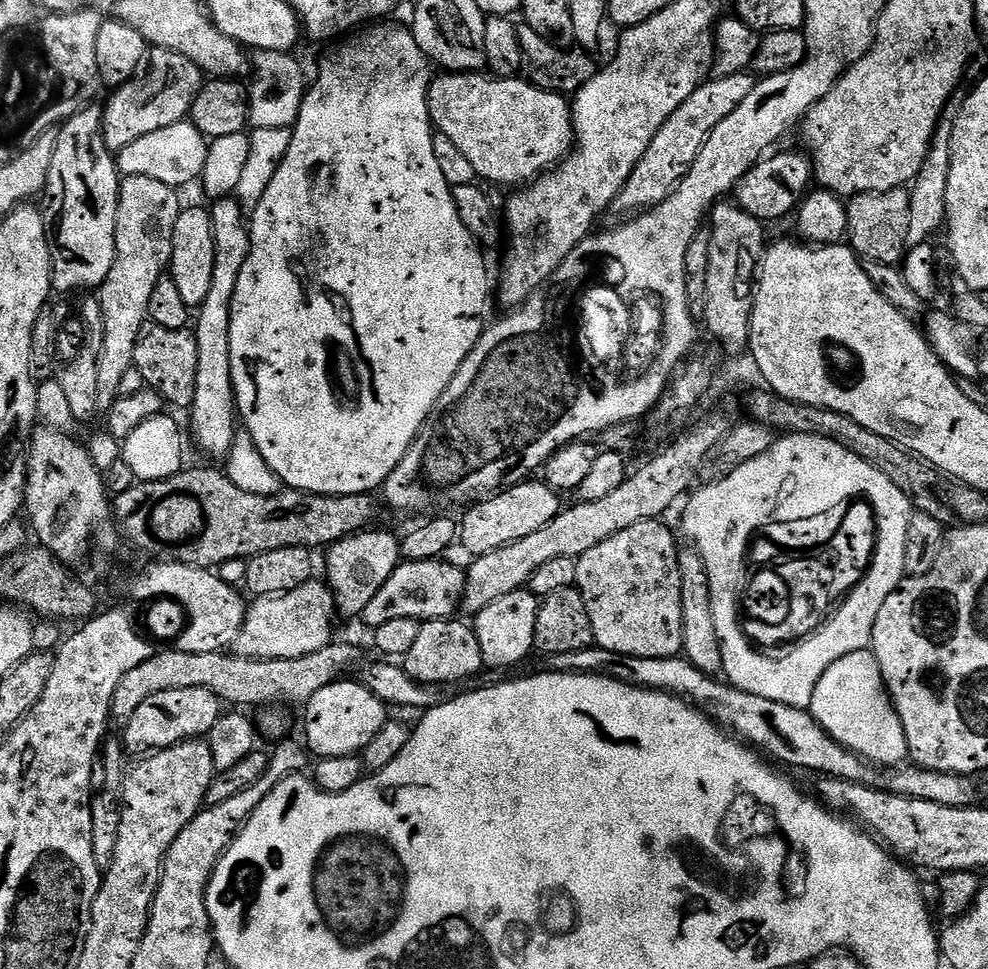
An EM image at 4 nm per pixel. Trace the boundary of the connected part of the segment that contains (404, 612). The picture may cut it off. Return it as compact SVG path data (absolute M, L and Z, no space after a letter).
M447 559L427 560L426 562L414 562L404 560L386 578L382 590L370 598L370 606L366 606L362 617L363 623L369 624L369 629L374 630L378 626L386 626L386 622L395 622L398 618L410 618L411 620L446 620L457 615L464 599L465 569L455 568L447 564Z

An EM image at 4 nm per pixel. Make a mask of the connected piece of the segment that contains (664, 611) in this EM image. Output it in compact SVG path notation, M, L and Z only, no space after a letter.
M660 520L638 522L638 526L630 526L630 530L622 530L622 534L614 534L614 538L606 538L594 550L586 550L576 561L576 588L586 602L586 614L590 614L590 626L594 630L595 647L605 648L607 652L633 656L634 658L670 658L682 652L682 574L680 573L681 549L676 548L676 540L670 529Z

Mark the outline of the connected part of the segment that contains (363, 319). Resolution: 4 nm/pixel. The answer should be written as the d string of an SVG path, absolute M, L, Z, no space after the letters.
M373 22L353 31L347 38L341 39L335 45L337 48L321 62L320 73L317 74L316 81L313 84L311 81L304 96L302 110L298 114L295 124L291 127L292 141L289 149L286 150L274 178L271 178L269 186L266 187L262 200L250 212L252 241L246 258L246 266L242 266L242 274L238 274L238 290L234 290L234 298L232 299L230 370L232 371L232 389L236 395L236 411L242 421L243 431L248 432L250 438L254 438L254 446L258 446L258 454L262 454L262 458L266 458L266 466L270 466L270 470L274 470L274 474L278 474L281 485L298 492L345 496L346 494L362 494L363 492L372 494L383 486L390 478L392 471L398 466L398 462L402 462L406 450L410 450L410 446L415 442L416 435L422 430L426 418L434 410L438 398L442 398L446 386L450 386L454 374L458 374L462 362L466 362L470 350L474 350L474 346L480 341L480 336L486 327L484 311L488 308L488 264L484 261L483 254L480 253L483 252L482 245L472 237L470 230L466 230L466 226L462 226L462 218L458 218L458 206L454 206L454 198L452 197L453 187L446 182L446 174L442 174L442 166L438 166L438 158L434 154L434 129L428 113L428 85L430 83L428 68L430 69L430 61L418 46L411 27L404 25L403 28L400 24L388 23L392 22Z

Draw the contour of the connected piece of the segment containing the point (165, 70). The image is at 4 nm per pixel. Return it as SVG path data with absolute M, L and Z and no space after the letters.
M149 47L148 55L136 73L113 91L116 93L109 98L108 105L103 105L106 146L119 150L146 134L154 134L154 130L187 121L205 83L205 73L194 66L190 58L174 50Z

